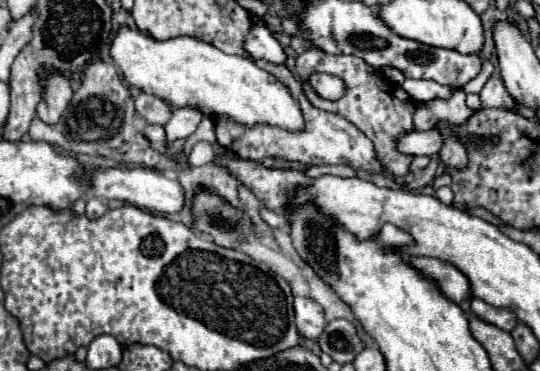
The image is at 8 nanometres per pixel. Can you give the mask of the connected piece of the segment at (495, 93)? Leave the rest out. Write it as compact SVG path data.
M488 79L486 85L480 91L480 99L482 99L482 107L502 107L502 109L512 109L516 103L512 101L512 97L508 95L508 91L504 89L504 83L500 79Z

